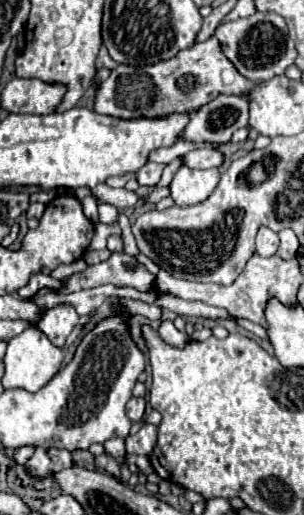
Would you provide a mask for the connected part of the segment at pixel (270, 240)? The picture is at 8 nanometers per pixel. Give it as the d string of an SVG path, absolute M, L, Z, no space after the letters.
M260 227L256 235L256 253L262 257L272 257L278 251L278 233L268 227Z

